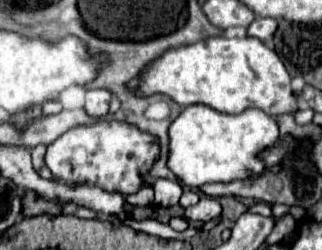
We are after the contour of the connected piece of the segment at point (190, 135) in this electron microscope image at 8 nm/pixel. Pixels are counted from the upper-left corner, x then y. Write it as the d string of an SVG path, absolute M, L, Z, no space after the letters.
M193 104L183 108L169 126L167 168L191 188L199 188L207 182L245 180L249 174L259 174L263 170L263 162L257 156L263 148L275 146L277 140L277 122L263 110L247 108L245 112L231 116L205 104Z

